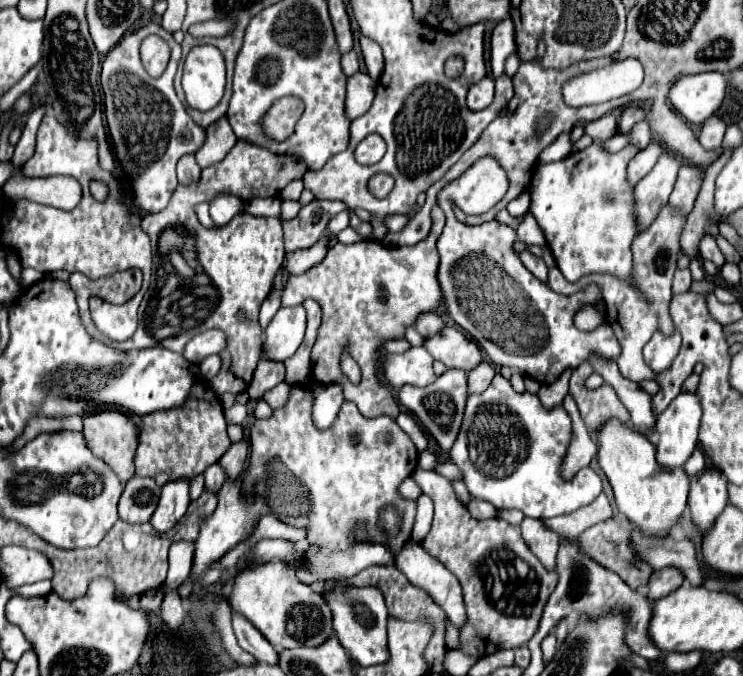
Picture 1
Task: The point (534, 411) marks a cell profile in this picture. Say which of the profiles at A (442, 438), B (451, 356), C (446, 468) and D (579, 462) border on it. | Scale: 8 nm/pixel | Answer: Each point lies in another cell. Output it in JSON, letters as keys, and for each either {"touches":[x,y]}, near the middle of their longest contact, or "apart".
{"A":{"touches":[460,424]},"B":"apart","C":{"touches":[457,467]},"D":{"touches":[571,429]}}

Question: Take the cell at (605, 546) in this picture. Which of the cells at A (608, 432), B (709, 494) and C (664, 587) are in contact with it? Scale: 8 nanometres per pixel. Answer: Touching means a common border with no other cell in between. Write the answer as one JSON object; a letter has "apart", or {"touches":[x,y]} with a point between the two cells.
{"A":{"touches":[630,522]},"B":"apart","C":{"touches":[648,579]}}

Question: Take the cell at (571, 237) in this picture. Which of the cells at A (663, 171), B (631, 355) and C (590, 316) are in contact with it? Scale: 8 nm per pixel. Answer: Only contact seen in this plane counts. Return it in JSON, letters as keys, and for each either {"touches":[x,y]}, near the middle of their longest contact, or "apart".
{"A":{"touches":[634,210]},"B":{"touches":[603,272]},"C":"apart"}

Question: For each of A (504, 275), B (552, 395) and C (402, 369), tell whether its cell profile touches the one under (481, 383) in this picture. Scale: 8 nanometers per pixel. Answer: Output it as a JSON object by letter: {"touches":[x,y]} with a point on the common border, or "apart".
{"A":{"touches":[492,363]},"B":"apart","C":"apart"}

